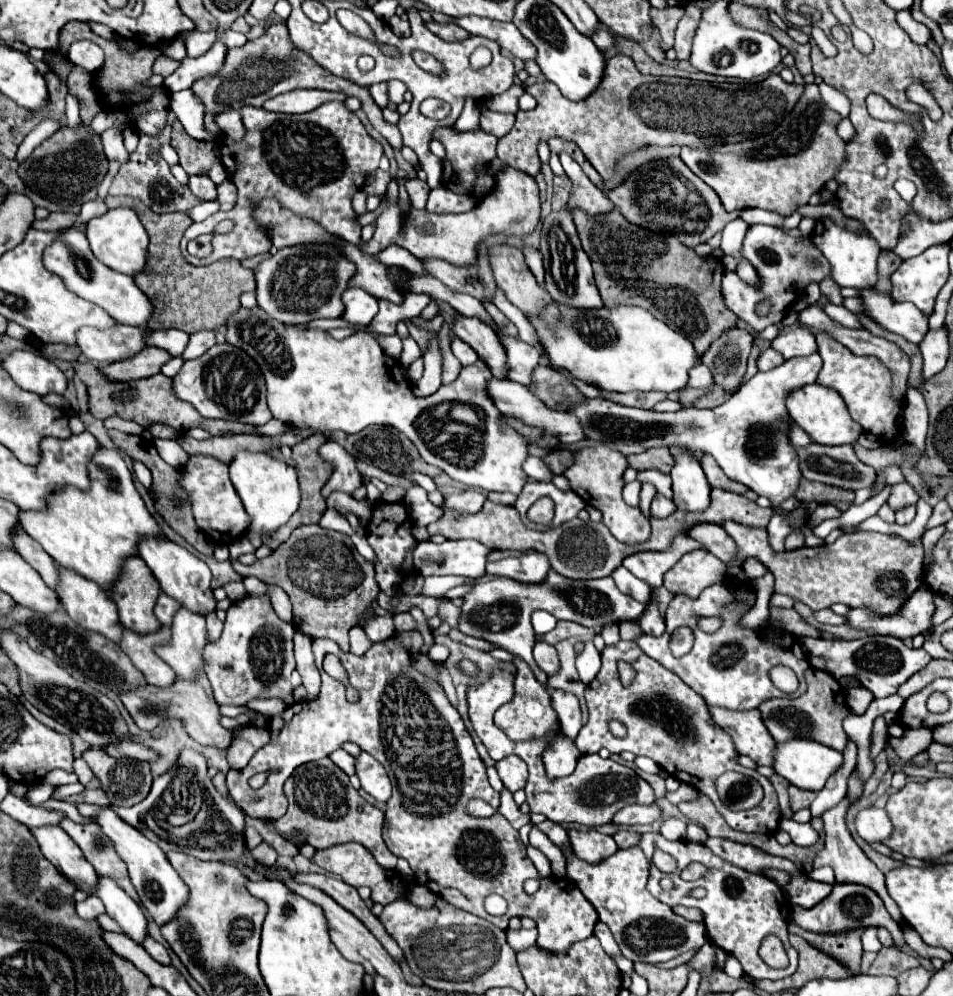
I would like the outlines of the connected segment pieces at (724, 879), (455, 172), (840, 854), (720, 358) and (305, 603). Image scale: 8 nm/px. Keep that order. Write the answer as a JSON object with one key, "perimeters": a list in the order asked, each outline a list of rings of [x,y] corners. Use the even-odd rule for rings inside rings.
{"perimeters":[[[[645,833],[641,837],[641,843],[639,847],[643,849],[643,853],[647,857],[653,857],[653,851],[655,849],[661,849],[669,855],[673,855],[677,859],[677,871],[671,873],[673,881],[675,881],[675,889],[673,891],[663,891],[659,887],[659,879],[665,877],[665,873],[661,873],[657,869],[657,879],[649,879],[647,883],[647,889],[659,899],[663,901],[665,905],[669,907],[675,907],[675,905],[687,905],[687,907],[699,907],[705,915],[705,927],[707,927],[707,933],[709,933],[709,939],[711,943],[715,943],[717,947],[721,947],[723,951],[727,953],[733,953],[747,975],[755,977],[755,979],[785,979],[789,975],[795,973],[797,969],[797,951],[789,945],[787,941],[787,923],[789,923],[789,909],[787,909],[787,897],[785,897],[785,891],[775,883],[771,881],[769,877],[765,875],[755,875],[755,873],[749,873],[745,869],[739,869],[739,867],[733,867],[729,865],[727,861],[721,861],[717,855],[713,855],[705,845],[699,845],[699,843],[691,843],[691,841],[667,841],[663,835],[657,835],[657,833]],[[693,861],[699,861],[703,865],[707,865],[711,869],[709,875],[705,875],[701,881],[695,881],[695,883],[685,883],[685,881],[677,881],[679,879],[679,873]],[[695,887],[705,887],[707,889],[707,895],[703,899],[695,899],[691,897],[691,889]],[[767,935],[775,935],[781,939],[783,947],[785,947],[785,953],[789,955],[789,967],[787,969],[773,969],[769,967],[761,957],[759,957],[759,947],[761,947],[761,941],[767,937]]],[[[449,127],[437,129],[433,137],[439,139],[447,149],[447,157],[443,161],[443,185],[447,189],[455,189],[455,193],[471,193],[475,165],[495,159],[497,137],[485,131],[457,133]]],[[[845,799],[841,801],[841,805],[837,805],[837,807],[833,807],[833,809],[829,809],[829,811],[823,813],[823,821],[825,821],[825,849],[815,857],[815,863],[813,863],[813,865],[815,865],[815,867],[823,867],[823,865],[831,867],[831,869],[835,871],[835,883],[837,883],[837,885],[841,885],[841,883],[855,883],[855,885],[865,885],[865,887],[873,889],[883,900],[885,907],[889,909],[891,917],[893,917],[897,923],[901,923],[901,921],[903,921],[901,911],[897,903],[889,897],[887,889],[885,889],[885,875],[883,875],[883,873],[877,869],[877,865],[861,851],[861,847],[853,841],[853,837],[851,837],[847,825],[845,825],[845,813],[847,813],[847,801],[845,801]]],[[[739,327],[725,331],[703,353],[703,365],[707,365],[715,377],[715,383],[733,393],[745,373],[747,357],[751,353],[751,335]]],[[[319,525],[295,529],[291,537],[269,557],[259,559],[253,565],[243,565],[239,561],[231,563],[243,577],[253,575],[265,583],[279,585],[293,603],[293,621],[297,631],[311,639],[333,639],[341,651],[349,651],[349,629],[359,625],[367,613],[375,613],[371,603],[381,591],[375,581],[375,565],[357,553],[353,539],[339,531],[321,529]]]]}

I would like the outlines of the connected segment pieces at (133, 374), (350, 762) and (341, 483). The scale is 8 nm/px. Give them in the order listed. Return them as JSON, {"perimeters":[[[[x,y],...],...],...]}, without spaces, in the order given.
{"perimeters":[[[[145,347],[137,357],[123,361],[123,363],[113,363],[101,367],[101,373],[105,373],[113,381],[129,381],[129,379],[143,379],[159,373],[163,363],[173,359],[165,349],[159,347]]],[[[337,749],[337,751],[333,751],[333,753],[329,755],[329,759],[331,759],[339,769],[343,769],[347,775],[353,775],[353,773],[355,773],[355,759],[353,759],[347,751]]],[[[327,441],[319,447],[319,455],[325,463],[331,465],[331,477],[321,489],[323,497],[329,497],[333,491],[343,491],[343,493],[353,493],[357,487],[363,485],[361,473],[355,467],[355,459],[335,441]]]]}

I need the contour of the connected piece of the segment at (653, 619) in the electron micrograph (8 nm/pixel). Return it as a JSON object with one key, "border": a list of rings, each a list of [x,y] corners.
{"border":[[[649,605],[647,611],[645,611],[645,617],[641,617],[639,621],[641,629],[647,633],[647,635],[653,635],[653,637],[661,637],[665,633],[665,623],[663,619],[659,617],[659,611],[655,605]]]}

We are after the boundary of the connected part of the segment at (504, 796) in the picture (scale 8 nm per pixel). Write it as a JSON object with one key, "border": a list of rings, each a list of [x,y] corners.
{"border":[[[503,789],[501,791],[501,805],[499,805],[499,811],[505,815],[505,819],[513,825],[513,829],[521,829],[527,821],[529,821],[529,815],[521,813],[519,811],[519,805],[513,801],[513,793],[509,789]]]}

